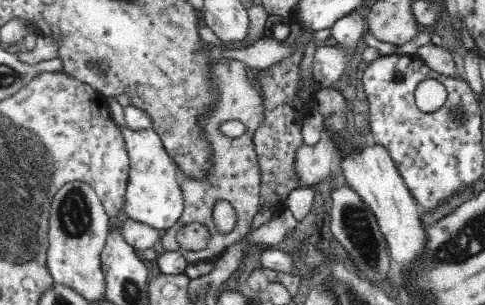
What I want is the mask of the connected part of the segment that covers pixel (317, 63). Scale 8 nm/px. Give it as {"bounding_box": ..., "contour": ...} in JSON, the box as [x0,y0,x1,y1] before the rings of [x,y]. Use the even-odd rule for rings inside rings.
{"bounding_box":[312,43,345,89],"contour":[[[320,43],[319,49],[314,53],[312,61],[312,72],[314,79],[319,82],[324,89],[329,89],[337,80],[341,78],[345,70],[345,57],[339,49]]]}

